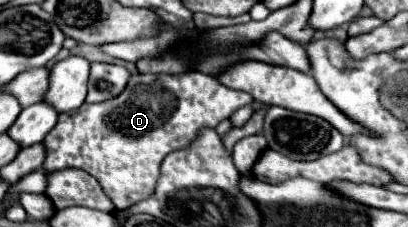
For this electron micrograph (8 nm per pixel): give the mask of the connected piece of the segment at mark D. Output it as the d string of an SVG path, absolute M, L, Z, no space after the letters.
M199 71L179 75L131 75L125 91L117 99L109 99L107 103L83 103L77 111L59 115L57 125L43 139L47 151L43 169L55 171L65 167L79 167L101 183L105 195L109 195L117 209L127 209L133 203L139 203L153 195L161 161L171 151L189 147L189 143L193 143L193 137L197 137L201 129L215 129L221 121L229 119L239 107L251 103L253 97L245 95L245 91L225 87L215 77L209 77Z

